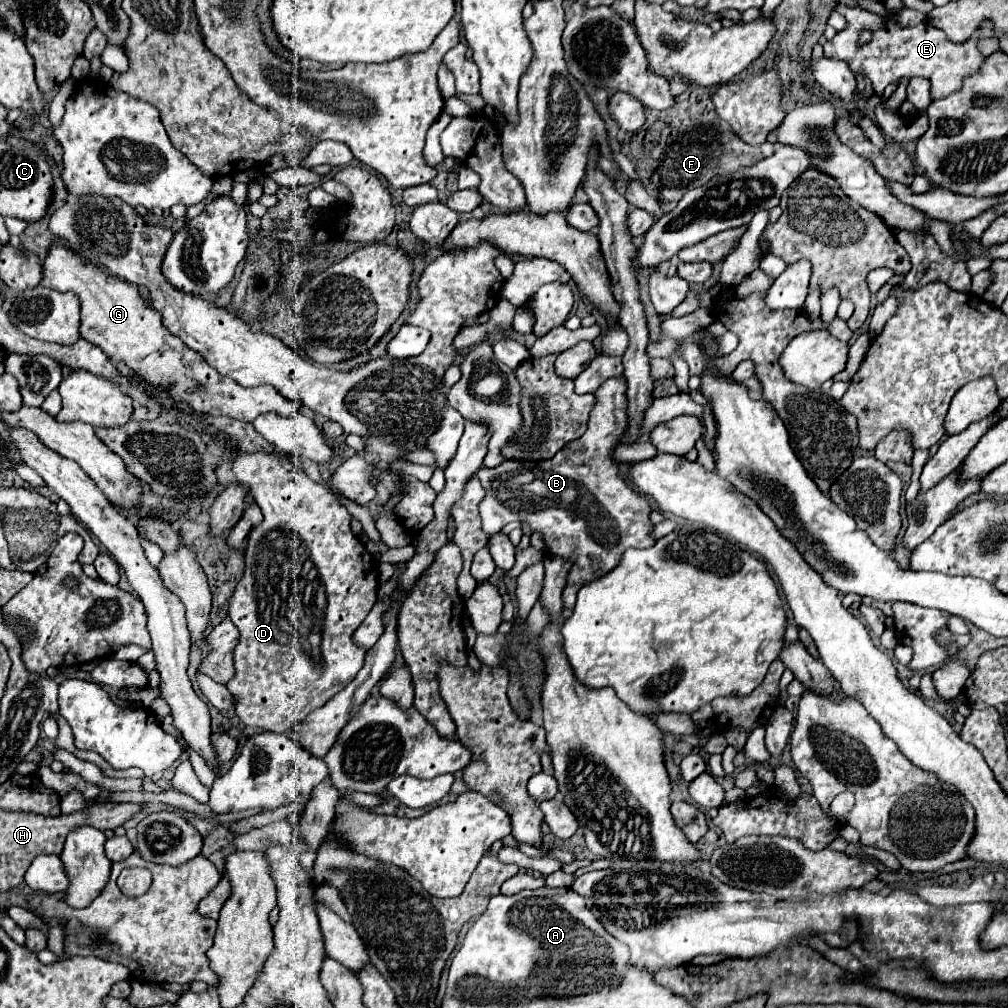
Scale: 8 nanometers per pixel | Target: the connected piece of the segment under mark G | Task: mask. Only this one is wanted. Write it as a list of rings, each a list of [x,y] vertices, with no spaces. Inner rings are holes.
[[[61,246],[49,248],[43,262],[43,284],[53,290],[73,292],[81,300],[81,336],[95,346],[99,346],[113,364],[123,362],[139,378],[151,386],[167,388],[171,398],[187,402],[199,414],[209,416],[229,416],[245,422],[253,422],[257,416],[275,412],[279,416],[293,416],[299,410],[295,400],[281,396],[271,384],[257,388],[243,388],[235,380],[221,376],[215,368],[205,364],[197,352],[185,348],[177,336],[165,332],[161,318],[145,300],[141,300],[139,290],[133,284],[125,284],[115,276],[109,276],[103,268],[85,266],[73,252]]]

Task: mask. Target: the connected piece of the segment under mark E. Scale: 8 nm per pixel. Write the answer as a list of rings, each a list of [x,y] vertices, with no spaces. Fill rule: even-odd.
[[[839,4],[835,10],[845,16],[847,28],[843,32],[839,32],[831,42],[823,44],[825,54],[829,58],[847,60],[855,74],[863,72],[871,80],[877,94],[883,94],[885,86],[899,82],[903,76],[907,76],[907,78],[923,76],[923,78],[931,80],[931,98],[933,100],[937,100],[941,96],[949,96],[949,94],[957,92],[957,88],[961,88],[961,80],[965,76],[969,76],[969,72],[977,72],[977,66],[983,64],[983,60],[985,60],[977,52],[977,40],[981,40],[981,36],[993,36],[993,32],[989,32],[989,28],[981,28],[981,32],[977,32],[977,36],[973,40],[967,40],[965,44],[953,44],[951,40],[947,40],[945,32],[941,32],[939,28],[933,28],[929,22],[921,22],[913,28],[901,28],[863,8],[851,8],[847,4]],[[865,26],[875,28],[873,38],[863,48],[857,48],[855,42],[859,38],[859,28],[865,28]]]

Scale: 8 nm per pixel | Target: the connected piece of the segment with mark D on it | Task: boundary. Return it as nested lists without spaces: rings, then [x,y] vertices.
[[[217,436],[217,440],[235,478],[249,484],[249,492],[253,492],[263,512],[263,522],[253,528],[253,536],[249,534],[245,574],[229,600],[227,616],[241,632],[241,638],[235,648],[235,676],[227,682],[227,688],[235,698],[235,712],[247,728],[289,736],[293,724],[321,708],[363,668],[367,650],[353,642],[353,632],[377,602],[379,570],[375,558],[353,536],[351,514],[337,502],[337,496],[301,474],[293,456],[279,460],[275,452],[239,454],[223,444],[223,436]]]

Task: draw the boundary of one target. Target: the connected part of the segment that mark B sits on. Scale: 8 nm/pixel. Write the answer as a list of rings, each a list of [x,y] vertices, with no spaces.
[[[625,376],[611,378],[595,392],[595,408],[589,418],[587,432],[569,442],[553,460],[537,464],[507,460],[501,466],[477,472],[487,496],[481,502],[483,532],[493,536],[507,522],[525,520],[533,532],[541,532],[547,550],[563,554],[573,562],[563,590],[567,608],[575,606],[577,592],[583,584],[609,574],[623,558],[627,548],[647,548],[655,544],[649,520],[651,506],[647,498],[635,492],[619,476],[619,466],[613,458],[615,448],[627,430],[627,380]]]

